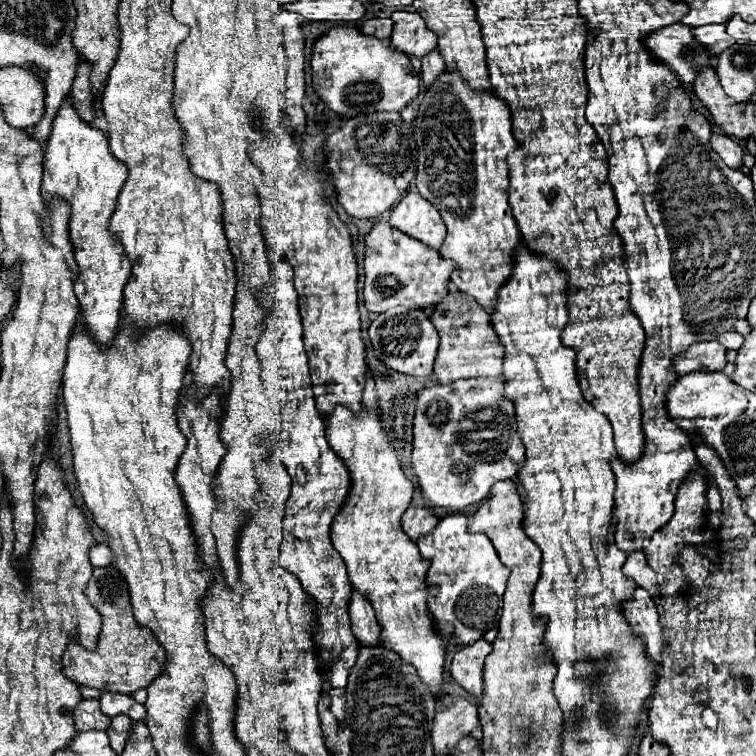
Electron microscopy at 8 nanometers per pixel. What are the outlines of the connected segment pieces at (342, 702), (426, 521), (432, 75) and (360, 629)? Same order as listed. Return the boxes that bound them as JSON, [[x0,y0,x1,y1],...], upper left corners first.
[[330,689,346,723],[402,507,438,541],[422,49,446,85],[348,591,382,645]]

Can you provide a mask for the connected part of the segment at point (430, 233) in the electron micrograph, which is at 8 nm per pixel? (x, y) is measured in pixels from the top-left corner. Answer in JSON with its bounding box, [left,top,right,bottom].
[390,191,446,249]

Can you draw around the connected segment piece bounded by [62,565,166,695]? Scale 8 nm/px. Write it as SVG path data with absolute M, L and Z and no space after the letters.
M112 565L94 569L86 595L102 615L102 631L94 649L98 657L90 657L88 649L66 649L62 655L62 673L74 683L88 685L98 691L132 695L136 689L148 687L164 671L166 651L158 643L156 635L152 635L152 629L134 619L124 577Z

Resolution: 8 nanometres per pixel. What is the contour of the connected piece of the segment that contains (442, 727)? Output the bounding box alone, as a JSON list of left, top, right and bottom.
[432,697,480,755]

